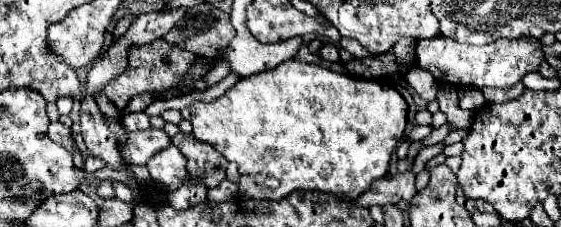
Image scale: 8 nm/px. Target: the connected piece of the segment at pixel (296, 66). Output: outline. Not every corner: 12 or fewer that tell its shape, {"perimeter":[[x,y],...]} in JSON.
{"perimeter":[[303,61],[191,107],[239,195],[355,201],[407,101]]}

